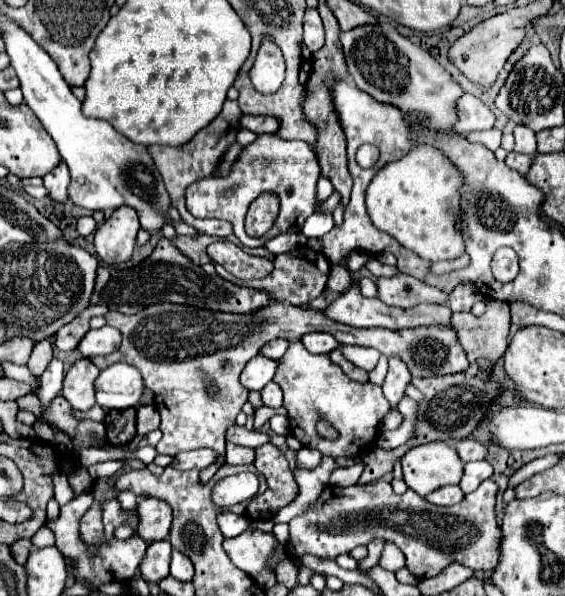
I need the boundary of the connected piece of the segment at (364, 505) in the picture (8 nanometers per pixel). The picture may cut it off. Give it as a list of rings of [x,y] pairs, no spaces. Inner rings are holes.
[[[386,480],[348,488],[328,486],[308,512],[290,520],[290,544],[300,556],[312,554],[322,560],[334,560],[360,544],[368,544],[372,538],[382,538],[384,542],[394,542],[404,552],[406,568],[420,580],[440,574],[452,562],[492,572],[500,544],[494,504],[496,484],[492,480],[484,480],[462,502],[446,508],[432,506],[412,490],[396,496]]]

